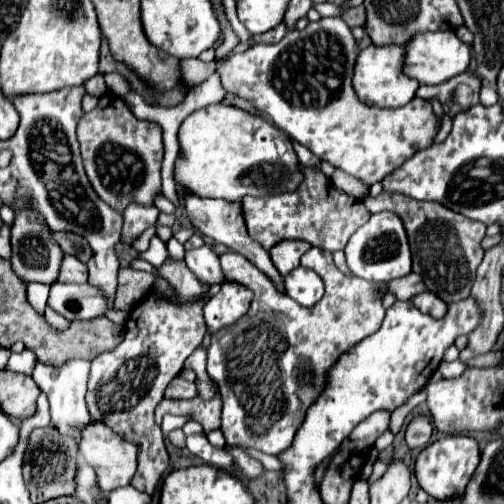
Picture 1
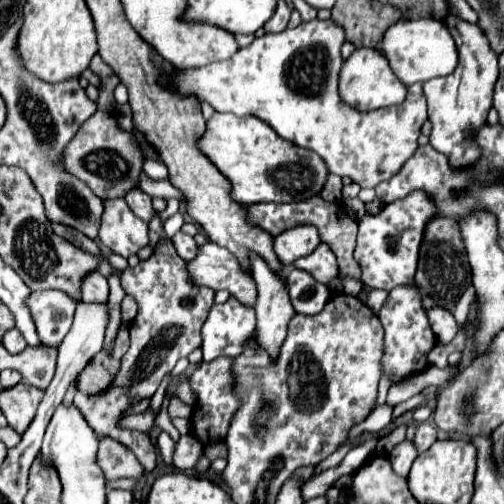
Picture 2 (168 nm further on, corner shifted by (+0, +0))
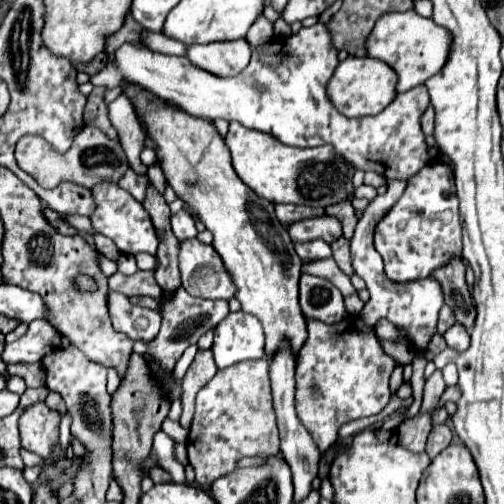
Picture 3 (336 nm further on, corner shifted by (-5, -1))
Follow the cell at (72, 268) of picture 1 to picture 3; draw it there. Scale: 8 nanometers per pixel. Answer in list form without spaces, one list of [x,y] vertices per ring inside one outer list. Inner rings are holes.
[[[114,290],[108,292],[108,310],[110,310],[114,330],[124,332],[132,340],[150,342],[160,330],[158,310],[132,306],[130,300],[120,292]]]

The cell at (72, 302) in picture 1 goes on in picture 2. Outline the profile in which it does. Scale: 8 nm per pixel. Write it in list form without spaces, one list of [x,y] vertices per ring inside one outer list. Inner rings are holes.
[[[33,291],[25,305],[35,321],[39,341],[47,347],[59,347],[73,323],[77,305],[61,291]]]

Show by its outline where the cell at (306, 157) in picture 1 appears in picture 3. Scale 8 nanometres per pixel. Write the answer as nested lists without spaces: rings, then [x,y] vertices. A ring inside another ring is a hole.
[[[338,202],[338,204],[334,204],[334,206],[328,206],[328,208],[326,208],[326,214],[334,216],[334,218],[338,218],[338,220],[342,222],[342,228],[344,228],[346,238],[352,236],[354,226],[356,226],[358,220],[356,220],[356,216],[354,216],[354,206],[352,206],[350,202]]]

